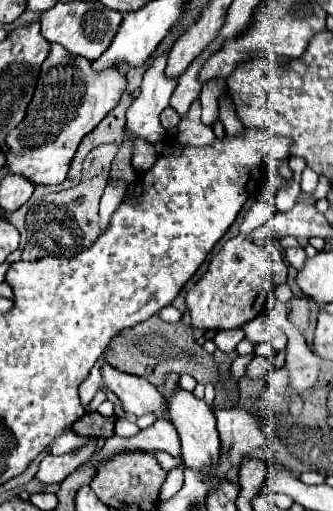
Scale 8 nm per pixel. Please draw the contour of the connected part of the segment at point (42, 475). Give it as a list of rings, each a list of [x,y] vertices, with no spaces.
[[[90,441],[84,447],[78,447],[78,449],[70,451],[70,453],[66,453],[66,455],[58,455],[56,457],[56,455],[48,453],[40,461],[40,469],[36,473],[36,479],[40,483],[44,483],[44,485],[62,483],[70,473],[74,473],[80,465],[84,465],[92,457],[92,453],[94,453],[96,447],[98,447],[98,443]]]

